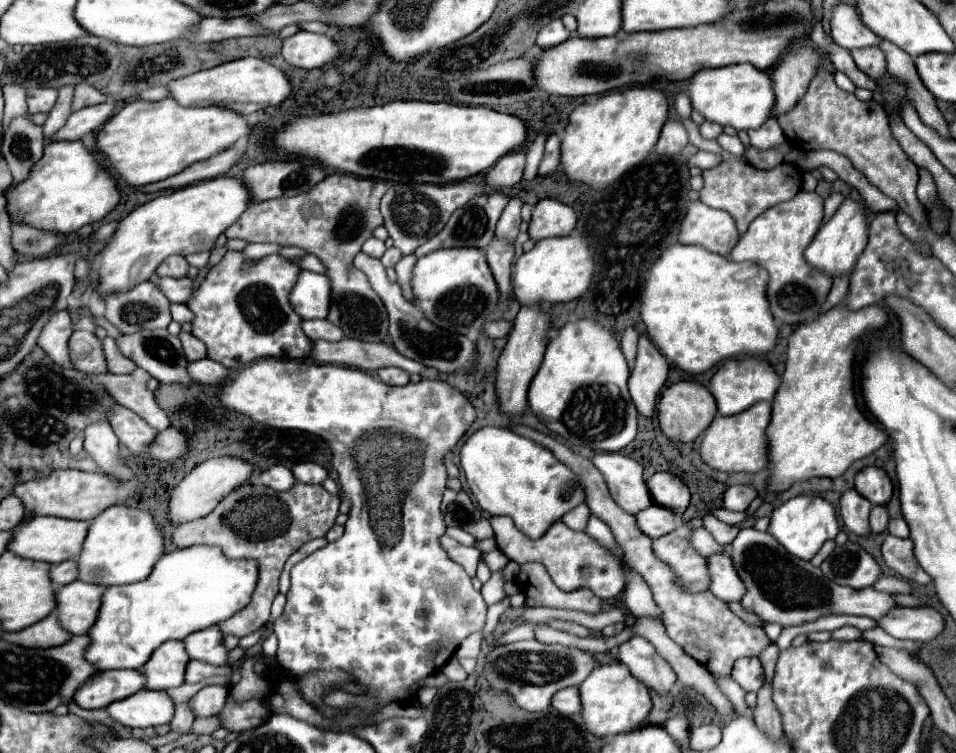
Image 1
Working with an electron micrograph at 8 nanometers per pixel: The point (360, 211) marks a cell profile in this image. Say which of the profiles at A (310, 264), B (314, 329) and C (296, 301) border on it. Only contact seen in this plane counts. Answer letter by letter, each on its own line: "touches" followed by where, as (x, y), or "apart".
A: touches (319, 260)
B: touches (336, 325)
C: touches (330, 294)

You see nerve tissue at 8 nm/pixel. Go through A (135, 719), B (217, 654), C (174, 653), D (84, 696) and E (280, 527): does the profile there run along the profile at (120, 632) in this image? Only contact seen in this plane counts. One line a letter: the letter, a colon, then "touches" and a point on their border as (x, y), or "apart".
A: apart
B: touches (200, 630)
C: touches (158, 649)
D: touches (119, 669)
E: touches (231, 558)

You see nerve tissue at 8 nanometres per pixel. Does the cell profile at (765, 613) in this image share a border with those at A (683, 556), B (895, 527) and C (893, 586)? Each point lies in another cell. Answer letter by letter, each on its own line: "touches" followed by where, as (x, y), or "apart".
A: apart
B: apart
C: touches (883, 592)

